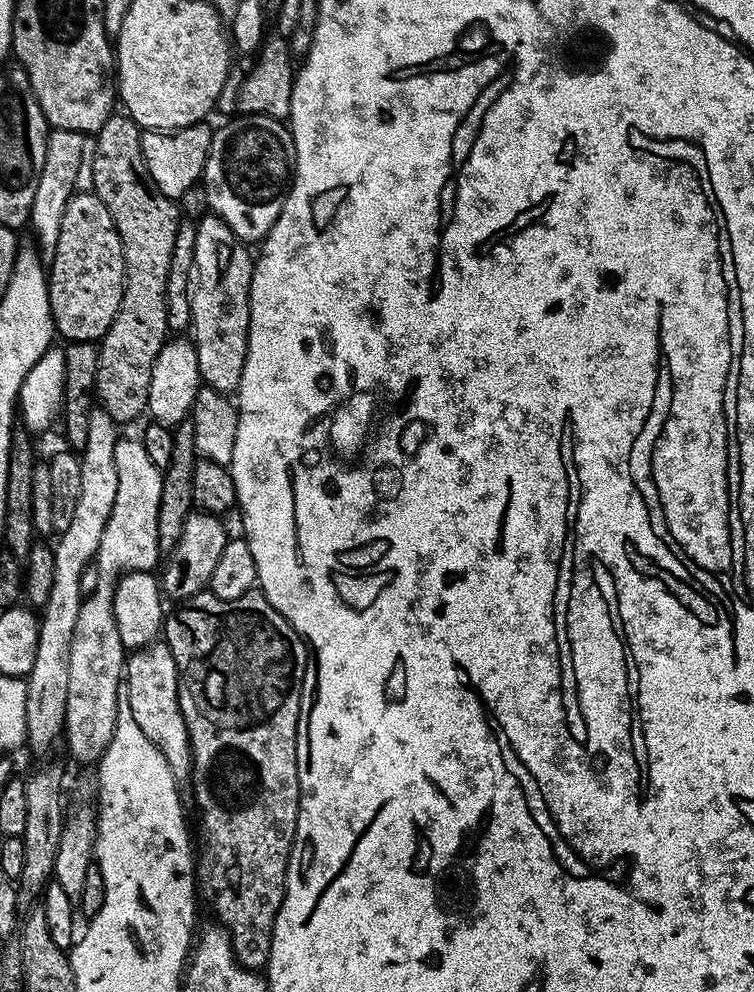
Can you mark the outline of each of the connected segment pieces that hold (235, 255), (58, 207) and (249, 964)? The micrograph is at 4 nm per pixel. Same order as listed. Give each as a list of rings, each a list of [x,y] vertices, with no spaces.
[[[207,214],[196,228],[192,243],[192,265],[188,271],[188,305],[190,306],[190,328],[196,331],[194,347],[200,366],[201,381],[216,392],[232,394],[240,387],[242,370],[248,353],[248,327],[250,326],[250,302],[248,295],[252,289],[253,253],[248,253],[249,245],[239,240],[215,214]]]
[[[57,128],[49,131],[46,142],[46,162],[42,162],[42,174],[38,177],[38,191],[34,193],[34,206],[30,229],[36,235],[39,251],[51,254],[56,251],[58,234],[62,230],[62,210],[73,192],[77,191],[78,166],[82,166],[82,150],[86,147],[83,132],[71,132]]]
[[[210,590],[199,592],[183,601],[176,613],[169,615],[162,625],[163,639],[174,654],[178,670],[178,694],[182,718],[192,747],[192,778],[190,789],[196,795],[196,808],[200,811],[200,828],[204,831],[204,849],[198,852],[198,888],[206,899],[212,903],[212,912],[220,927],[227,930],[232,937],[232,953],[244,968],[264,970],[268,967],[270,946],[274,934],[274,922],[278,910],[284,901],[284,881],[288,878],[288,859],[292,853],[292,843],[298,822],[300,809],[300,783],[298,782],[298,762],[296,761],[296,731],[302,718],[300,691],[304,688],[304,667],[309,667],[310,652],[305,641],[292,628],[292,623],[274,606],[268,604],[263,594],[240,596],[236,600],[223,600]]]

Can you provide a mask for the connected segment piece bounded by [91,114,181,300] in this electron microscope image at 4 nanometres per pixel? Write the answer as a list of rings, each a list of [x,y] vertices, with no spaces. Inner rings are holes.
[[[114,114],[106,122],[106,126],[102,126],[102,130],[95,133],[96,144],[94,143],[92,148],[91,191],[95,192],[98,198],[102,198],[102,202],[106,202],[110,218],[114,218],[114,226],[124,247],[124,288],[130,288],[130,300],[146,300],[146,296],[150,294],[144,292],[154,292],[152,284],[168,284],[172,255],[176,249],[176,241],[181,235],[177,201],[166,198],[166,194],[162,194],[162,190],[154,186],[150,170],[146,170],[140,145],[141,131],[127,114]]]

